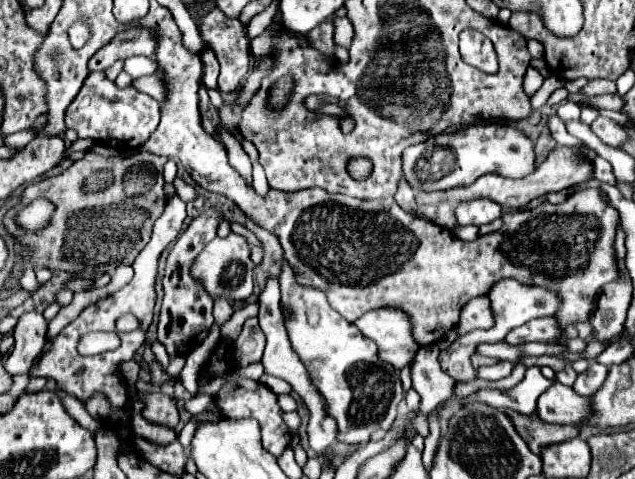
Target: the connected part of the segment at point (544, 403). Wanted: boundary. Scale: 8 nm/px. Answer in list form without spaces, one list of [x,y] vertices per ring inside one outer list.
[[[553,383],[539,399],[537,399],[537,417],[543,423],[573,423],[591,415],[589,397],[575,395],[571,387]]]

